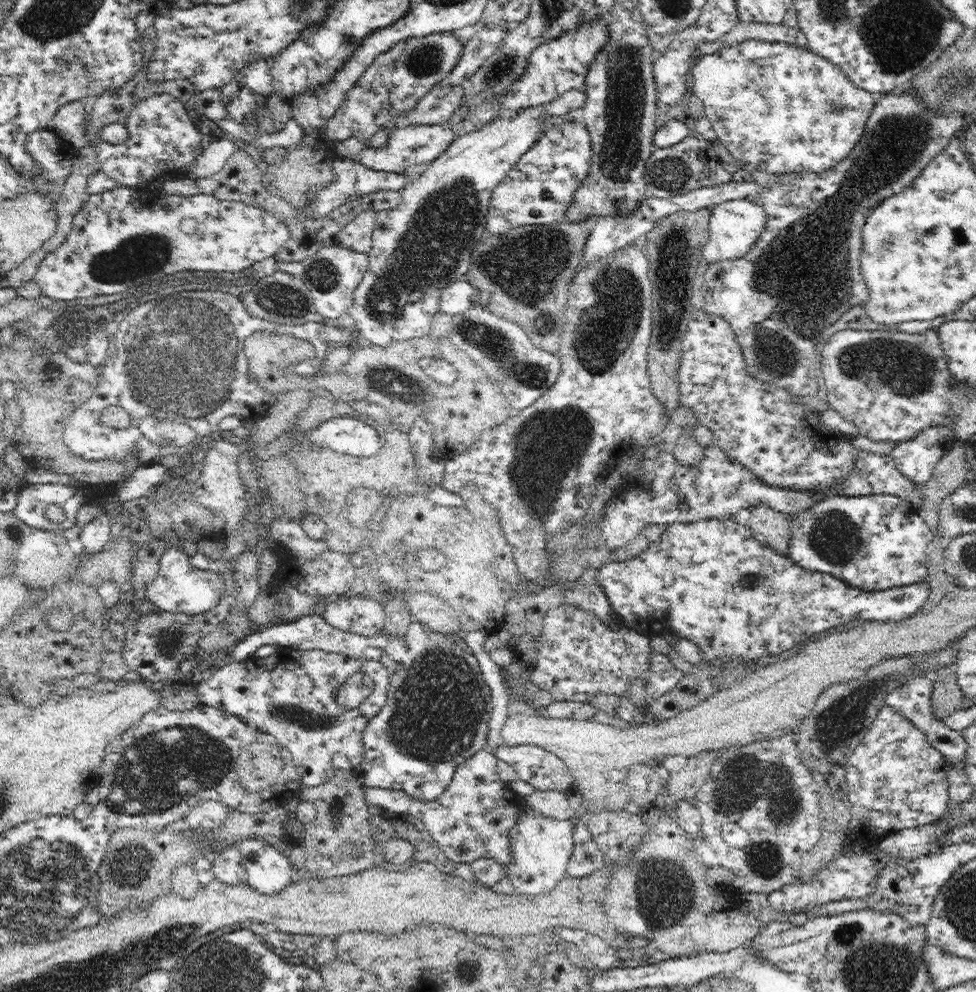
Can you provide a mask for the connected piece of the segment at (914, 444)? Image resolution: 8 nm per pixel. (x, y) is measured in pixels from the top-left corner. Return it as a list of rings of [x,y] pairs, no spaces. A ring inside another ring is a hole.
[[[944,425],[927,427],[911,440],[896,442],[891,455],[898,472],[916,484],[926,484],[940,457],[955,442],[952,429]]]

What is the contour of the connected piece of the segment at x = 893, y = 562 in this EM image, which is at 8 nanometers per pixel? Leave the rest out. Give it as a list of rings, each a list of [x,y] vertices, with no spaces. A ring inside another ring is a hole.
[[[830,496],[812,508],[793,514],[787,555],[806,570],[835,576],[865,591],[884,591],[925,580],[928,576],[926,548],[934,536],[920,518],[919,509],[898,496]]]

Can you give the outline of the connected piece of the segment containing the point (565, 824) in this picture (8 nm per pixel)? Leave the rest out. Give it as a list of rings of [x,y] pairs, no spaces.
[[[524,804],[522,812],[520,812],[518,818],[516,818],[516,824],[514,827],[511,828],[510,832],[510,840],[511,840],[511,852],[513,853],[513,862],[508,865],[508,879],[510,879],[510,883],[514,887],[515,893],[520,894],[532,894],[532,895],[540,895],[540,894],[548,894],[548,892],[552,892],[554,888],[556,888],[556,884],[560,884],[562,880],[564,880],[565,876],[567,875],[567,868],[568,864],[570,864],[570,856],[572,856],[572,852],[574,850],[574,838],[573,834],[575,831],[575,821],[577,821],[577,816],[574,820],[568,821],[558,821],[554,820],[552,817],[546,817],[542,814],[535,812],[532,807],[528,807]]]

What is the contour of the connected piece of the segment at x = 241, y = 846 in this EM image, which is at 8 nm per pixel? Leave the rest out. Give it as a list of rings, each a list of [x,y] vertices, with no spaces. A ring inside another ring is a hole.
[[[242,839],[236,845],[247,873],[246,882],[252,888],[262,894],[274,895],[291,884],[294,865],[270,843]]]

